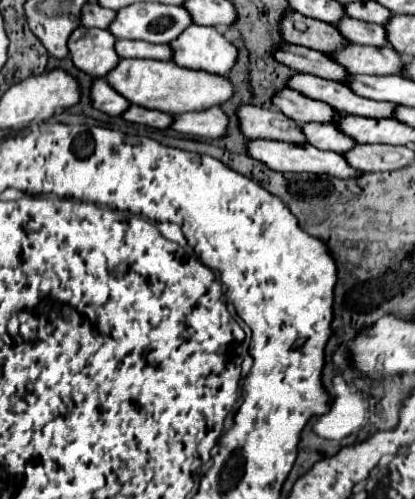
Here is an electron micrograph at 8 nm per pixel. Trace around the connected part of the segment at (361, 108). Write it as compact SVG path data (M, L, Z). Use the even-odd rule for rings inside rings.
M295 74L287 82L287 88L303 92L307 98L323 100L325 104L331 104L331 108L343 114L357 114L357 116L367 116L367 118L391 118L393 108L395 108L395 104L391 102L375 102L369 98L361 98L353 94L347 86L343 88L341 82L323 80L311 74ZM375 112L389 112L389 116L379 116Z

